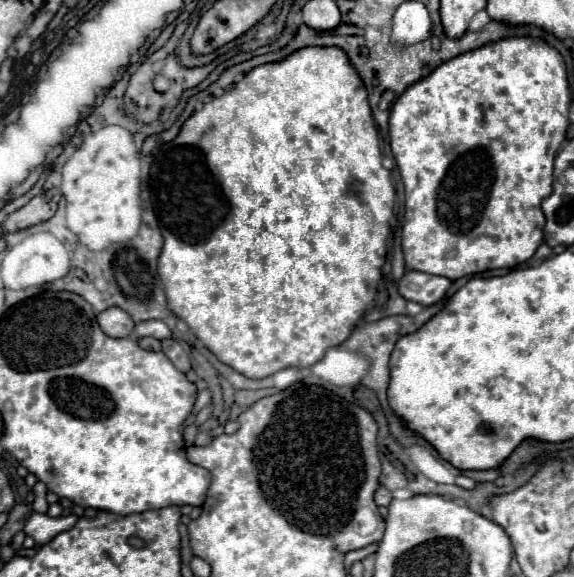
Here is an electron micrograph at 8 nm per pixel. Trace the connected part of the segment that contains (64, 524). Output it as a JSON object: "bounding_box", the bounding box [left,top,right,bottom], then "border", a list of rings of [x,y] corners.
{"bounding_box":[24,514,78,544],"border":[[[32,514],[24,526],[24,532],[28,536],[32,536],[36,540],[36,544],[46,544],[50,542],[56,534],[70,530],[74,524],[78,522],[76,514],[68,514],[68,516],[58,516],[52,518],[48,514]]]}

